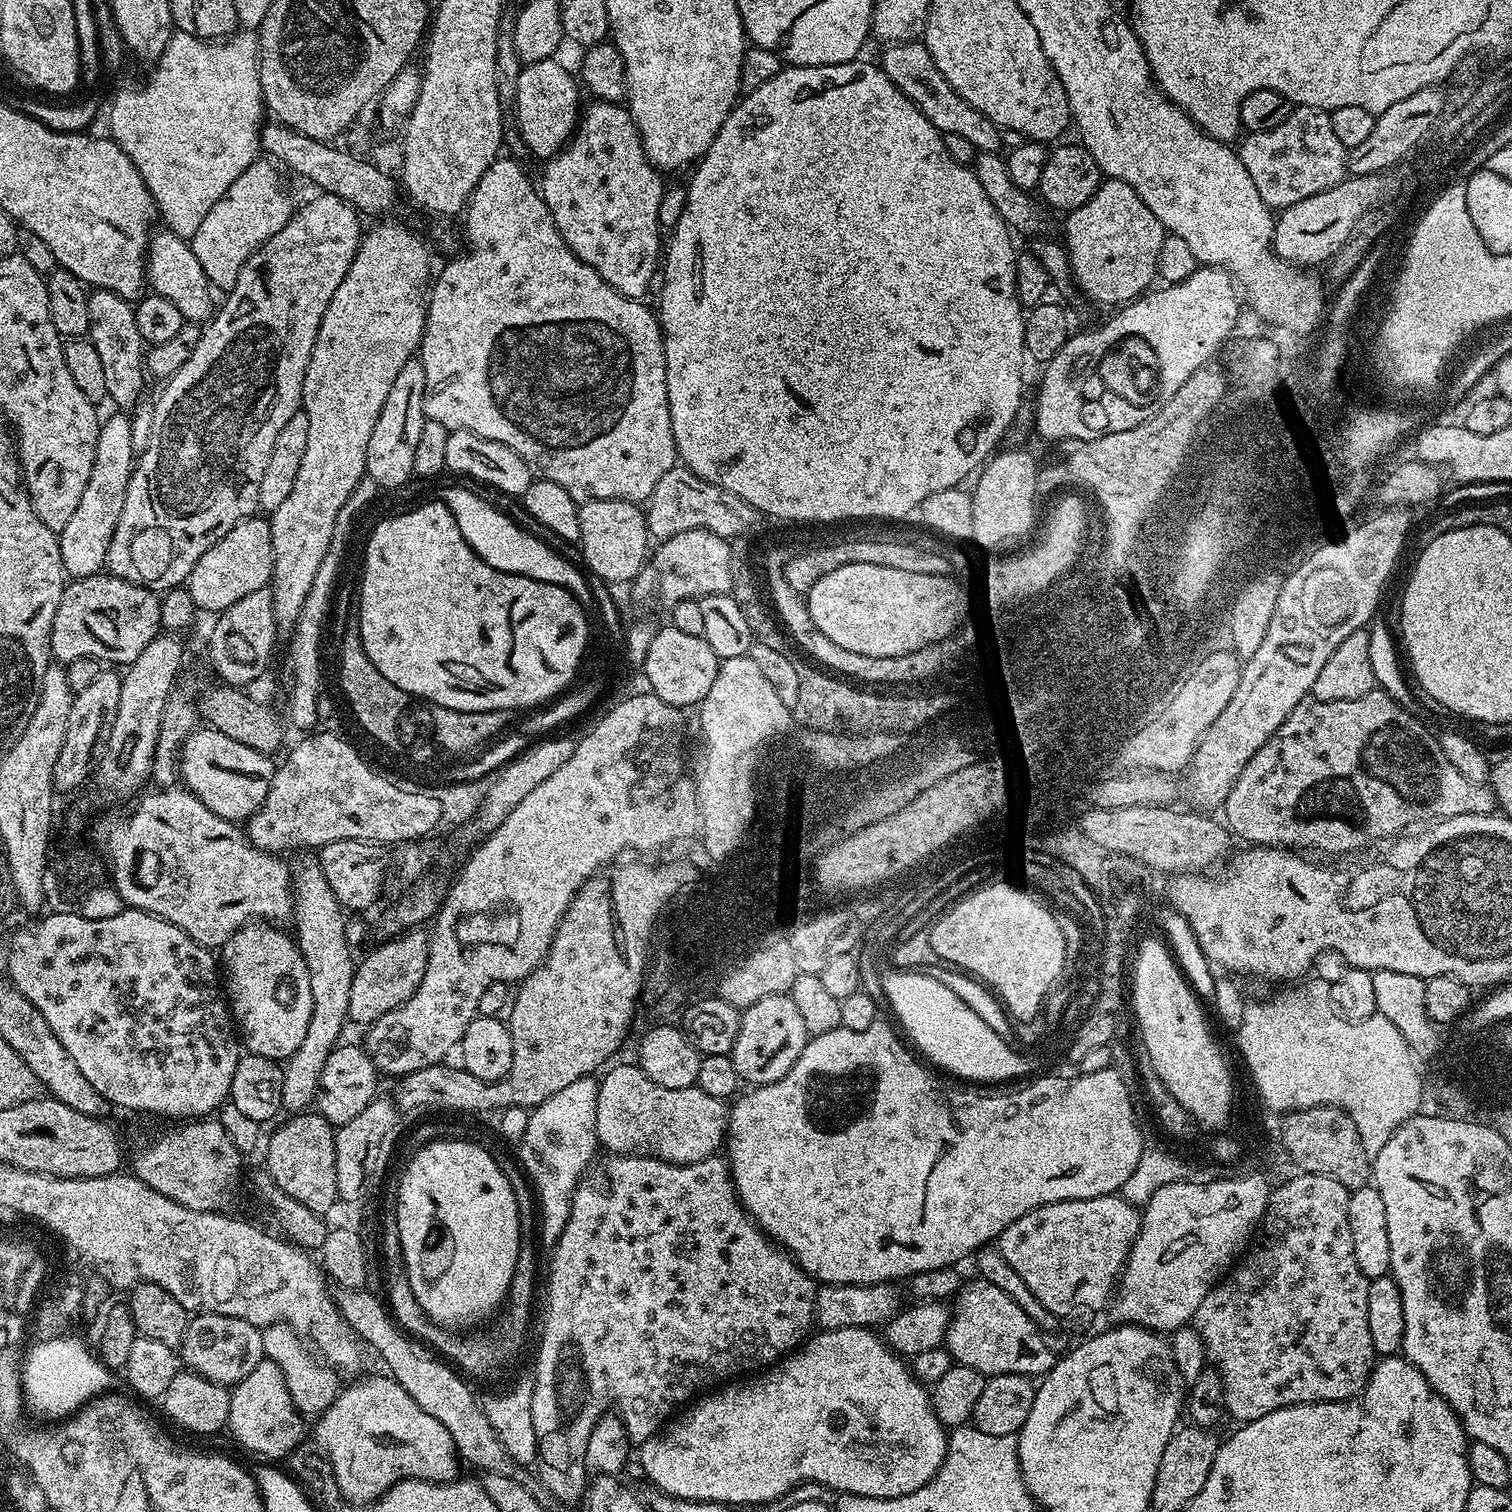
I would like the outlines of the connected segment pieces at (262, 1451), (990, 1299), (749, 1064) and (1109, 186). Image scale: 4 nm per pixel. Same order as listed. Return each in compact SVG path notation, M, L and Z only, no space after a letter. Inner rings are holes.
M265 1358L242 1378L231 1389L232 1398L230 1400L230 1418L228 1419L227 1431L232 1432L232 1436L248 1452L257 1452L260 1458L267 1458L269 1461L279 1461L278 1458L287 1457L288 1453L296 1451L305 1443L304 1440L304 1420L305 1417L297 1412L296 1404L290 1398L290 1390L286 1388L286 1378L282 1376L282 1370L273 1362Z
M973 1278L954 1297L943 1347L948 1349L948 1355L957 1365L980 1371L985 1378L998 1374L1022 1374L1040 1378L1051 1372L1052 1365L1058 1359L1057 1353L1052 1353L1048 1340L1049 1337L1028 1317L1026 1310L1021 1310L1018 1302L1013 1302L1006 1294L1002 1294L1002 1290L998 1290L998 1286L994 1286L989 1280Z
M770 994L770 998L762 998L741 1011L738 1038L734 1038L730 1053L734 1070L738 1070L741 1081L748 1086L778 1082L798 1062L798 1054L802 1054L809 1039L806 1022L802 1022L791 995Z
M1105 179L1098 186L1098 190L1086 202L1082 202L1082 206L1078 206L1073 212L1067 213L1063 217L1064 220L1064 237L1062 243L1067 249L1069 266L1074 277L1075 283L1080 286L1081 290L1089 296L1096 304L1116 304L1112 306L1123 306L1147 293L1153 287L1152 280L1157 279L1156 267L1158 266L1158 250L1162 250L1162 242L1166 235L1162 222L1158 222L1158 218L1154 218L1154 214L1150 214L1150 206L1146 206L1146 202L1142 202L1142 198L1138 198L1138 194L1134 194L1134 190L1130 190L1130 186L1126 186L1126 182L1121 180Z

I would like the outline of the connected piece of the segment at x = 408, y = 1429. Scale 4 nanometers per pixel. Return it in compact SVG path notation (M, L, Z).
M381 1374L381 1376L363 1376L361 1375L359 1378L356 1378L361 1378L361 1380L354 1381L349 1388L348 1385L341 1387L340 1391L336 1393L334 1402L327 1405L319 1413L319 1416L321 1415L320 1421L316 1424L317 1442L315 1441L315 1443L323 1449L329 1462L334 1466L334 1478L338 1482L338 1490L340 1491L341 1497L347 1503L349 1500L352 1504L367 1506L373 1504L381 1496L386 1495L395 1484L403 1480L428 1480L432 1484L446 1484L450 1480L457 1479L461 1475L460 1466L462 1467L462 1459L459 1453L456 1452L454 1438L450 1438L450 1433L446 1430L446 1426L442 1426L442 1422L438 1422L438 1418L433 1418L430 1414L426 1414L426 1410L422 1410L422 1406L418 1406L418 1402L414 1402L414 1398L410 1398L410 1394L406 1394L406 1390L402 1390L400 1383L397 1380L393 1380L391 1376L387 1374Z

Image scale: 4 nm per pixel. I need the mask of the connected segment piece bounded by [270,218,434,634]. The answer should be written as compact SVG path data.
M384 218L373 223L376 225L361 235L354 262L350 262L350 270L346 270L342 286L334 290L334 298L330 298L330 306L326 306L310 362L306 366L302 386L302 410L310 426L306 434L306 454L302 454L302 466L298 466L290 495L282 506L278 506L278 510L270 514L274 542L270 587L274 598L274 618L281 633L291 633L302 614L302 606L314 586L314 578L318 578L318 570L330 550L338 510L346 506L346 498L350 498L358 482L365 479L366 446L370 446L374 422L378 422L378 414L382 414L382 406L386 406L386 394L390 394L390 386L394 386L394 378L398 378L402 366L419 353L424 337L424 323L428 317L426 293L434 276L432 256L428 253L427 242L414 229L392 219L396 218Z

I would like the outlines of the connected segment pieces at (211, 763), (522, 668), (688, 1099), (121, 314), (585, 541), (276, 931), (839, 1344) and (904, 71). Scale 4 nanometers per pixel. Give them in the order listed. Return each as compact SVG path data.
M200 726L188 735L182 746L178 776L183 787L214 810L218 818L244 822L264 805L266 794L270 794L274 771L272 760L271 755L250 750L250 746L234 742L234 738L226 738L226 734L218 730Z
M442 502L424 504L421 508L414 509L413 512L392 516L389 520L382 521L373 530L372 537L368 540L368 549L364 552L364 577L360 580L358 619L362 646L370 662L378 666L378 674L382 674L382 678L394 682L394 686L408 693L409 697L421 696L422 699L429 700L429 705L463 712L506 710L515 713L516 708L536 710L547 705L577 679L586 660L584 651L588 648L589 617L584 607L562 586L554 586L550 582L538 582L534 578L526 578L513 572L503 572L490 566L468 545L466 538L462 538L462 530L458 530L458 522L454 522L454 514L450 514L450 510Z
M635 1063L620 1064L617 1068L611 1068L603 1073L605 1076L600 1080L600 1088L595 1089L598 1098L596 1138L603 1147L604 1144L608 1147L609 1153L657 1156L658 1159L671 1164L693 1164L721 1151L726 1140L730 1111L725 1101L710 1098L710 1094L702 1094L702 1090L695 1086L682 1090L658 1086L658 1082L650 1082L650 1078L646 1078L646 1074Z
M101 288L89 295L88 305L90 326L87 339L92 341L94 350L98 350L98 359L102 362L102 371L106 377L108 400L120 407L117 409L135 409L145 399L146 381L146 345L142 334L138 334L135 307L118 294Z
M591 500L578 510L578 547L584 555L583 567L609 585L627 585L644 569L650 556L648 518L639 503L630 500Z
M253 922L239 928L222 949L222 980L226 985L226 999L243 1047L251 1055L284 1062L298 1050L298 1046L302 1046L302 1038L306 1038L306 1026L310 1026L312 1013L312 995L310 974L300 948L295 939L280 928L283 927L268 922Z
M843 1328L829 1332L820 1330L817 1333L817 1336L809 1335L795 1351L767 1370L743 1382L728 1382L701 1395L699 1399L685 1407L689 1408L680 1417L677 1415L671 1422L665 1423L661 1431L639 1445L640 1468L648 1475L645 1476L647 1483L674 1498L697 1500L707 1504L747 1506L747 1504L768 1504L771 1500L786 1495L791 1488L798 1487L803 1480L809 1480L812 1484L821 1484L824 1488L833 1488L833 1493L836 1494L870 1498L902 1498L906 1494L914 1494L914 1490L930 1482L947 1456L949 1433L946 1431L946 1424L939 1419L933 1408L933 1397L929 1389L913 1376L911 1367L871 1328Z
M922 42L910 44L889 44L883 49L884 57L878 60L879 67L884 69L886 78L926 114L926 118L938 129L941 134L958 134L958 138L966 138L966 142L972 144L976 152L1001 151L1001 133L998 131L994 121L986 118L974 106L966 103L957 92L952 89L950 82L934 66L934 58L930 58L928 48Z

